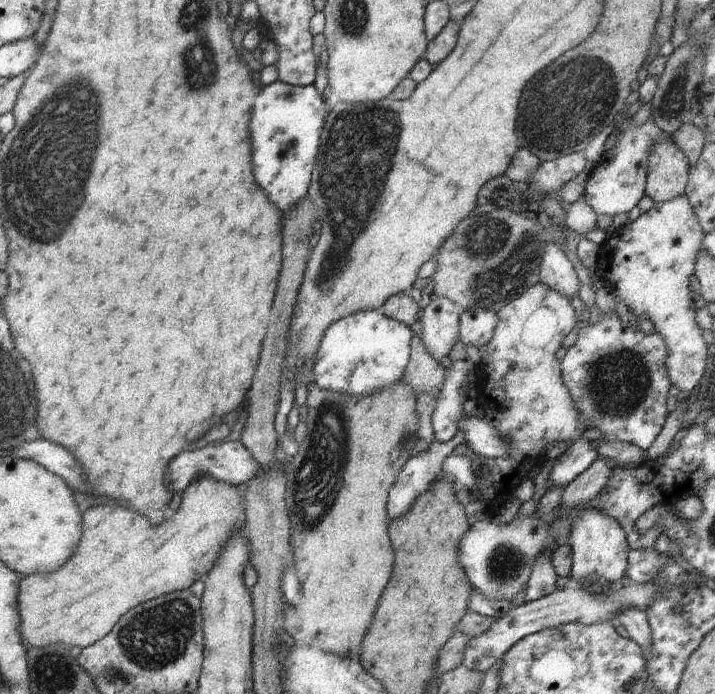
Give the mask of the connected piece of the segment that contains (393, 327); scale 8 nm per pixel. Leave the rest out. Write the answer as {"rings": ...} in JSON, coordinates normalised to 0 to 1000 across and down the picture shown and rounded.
{"rings":[[[529,447],[498,450],[462,467],[450,484],[442,519],[434,535],[450,562],[484,565],[492,571],[517,571],[564,545],[575,510],[579,478],[572,470],[531,452]]]}

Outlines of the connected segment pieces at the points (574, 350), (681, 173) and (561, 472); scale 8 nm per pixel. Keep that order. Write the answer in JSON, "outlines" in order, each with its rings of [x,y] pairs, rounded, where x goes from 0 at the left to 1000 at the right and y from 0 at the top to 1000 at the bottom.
{"outlines":[[[[821,439],[808,450],[806,493],[783,519],[786,550],[822,617],[834,617],[845,635],[878,637],[906,648],[936,598],[931,573],[940,550],[931,533],[933,499],[920,478],[902,481],[870,464],[862,450],[841,452],[828,467]]],[[[938,199],[917,205],[906,228],[902,281],[916,293],[934,291],[958,280],[964,259],[959,222]]],[[[806,634],[785,657],[773,663],[775,671],[766,689],[768,703],[775,703],[775,700],[789,703],[839,657],[831,635]]]]}

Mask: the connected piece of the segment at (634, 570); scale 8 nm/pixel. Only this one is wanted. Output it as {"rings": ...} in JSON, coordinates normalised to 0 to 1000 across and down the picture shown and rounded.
{"rings":[[[883,791],[878,800],[876,830],[887,840],[912,839],[923,830],[923,818],[934,813],[940,800],[929,800],[912,791]]]}

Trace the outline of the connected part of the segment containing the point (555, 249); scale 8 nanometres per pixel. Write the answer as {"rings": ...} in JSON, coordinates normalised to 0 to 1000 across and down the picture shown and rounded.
{"rings":[[[775,347],[758,354],[758,380],[755,380],[755,406],[800,432],[808,427],[811,406],[800,379]]]}

